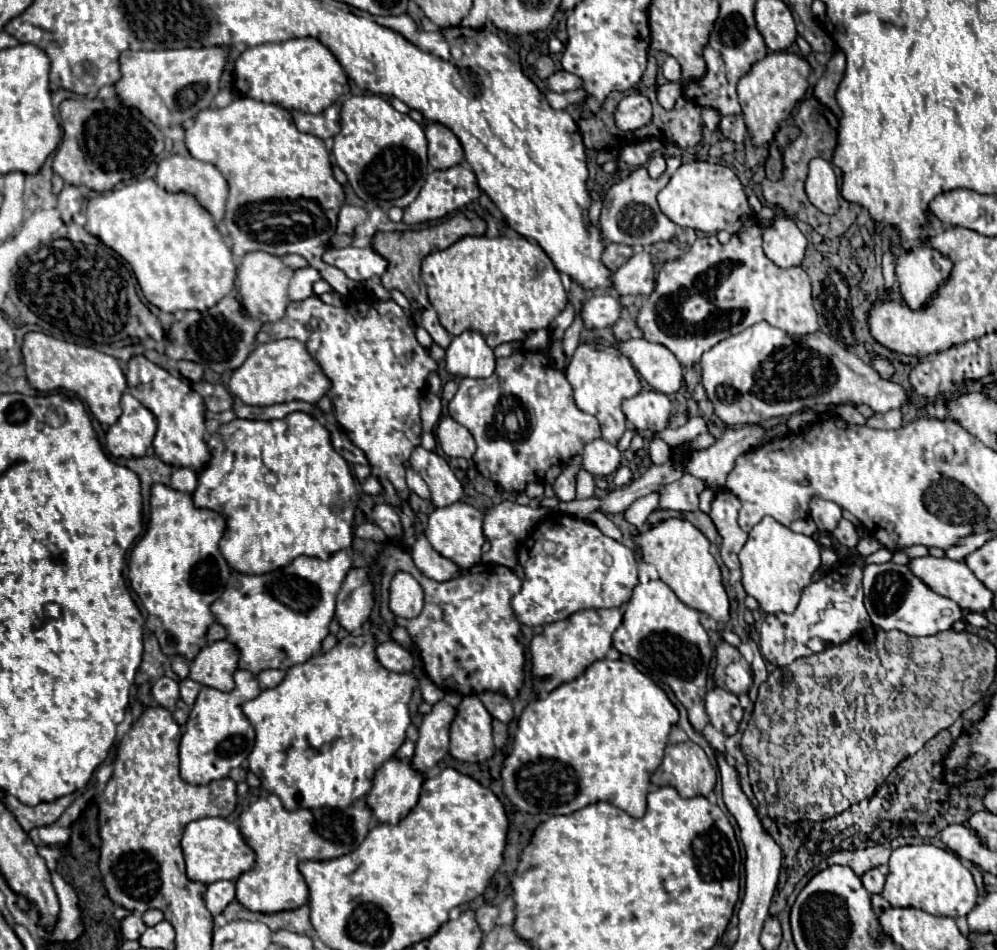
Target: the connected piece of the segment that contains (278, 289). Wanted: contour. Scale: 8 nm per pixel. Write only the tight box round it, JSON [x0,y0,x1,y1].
[238,252,294,322]

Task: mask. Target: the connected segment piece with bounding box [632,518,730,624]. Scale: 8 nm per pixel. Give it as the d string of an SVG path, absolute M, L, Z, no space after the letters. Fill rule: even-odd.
M668 518L668 520L654 524L652 528L644 530L644 532L638 532L636 536L632 536L632 540L636 546L640 546L642 560L656 566L660 580L666 582L670 586L670 590L686 606L706 612L716 622L724 622L724 624L728 622L730 602L728 602L728 594L722 586L720 568L718 568L714 556L710 554L708 538L704 538L704 534L700 530L696 530L696 526L692 526L684 518Z

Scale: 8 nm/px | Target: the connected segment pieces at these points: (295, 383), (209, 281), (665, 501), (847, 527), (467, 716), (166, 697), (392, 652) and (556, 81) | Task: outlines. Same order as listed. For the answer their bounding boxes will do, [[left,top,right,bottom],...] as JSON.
[[228,338,330,406],[86,180,236,312],[660,474,706,512],[832,520,860,550],[450,694,494,762],[150,678,180,712],[376,640,414,672],[546,70,582,92]]

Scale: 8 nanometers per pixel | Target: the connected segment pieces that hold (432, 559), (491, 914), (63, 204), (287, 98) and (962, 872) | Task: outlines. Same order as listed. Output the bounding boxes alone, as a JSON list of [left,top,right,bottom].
[[412,532,460,582],[476,904,498,934],[56,184,84,224],[234,38,350,114],[882,844,978,918]]

